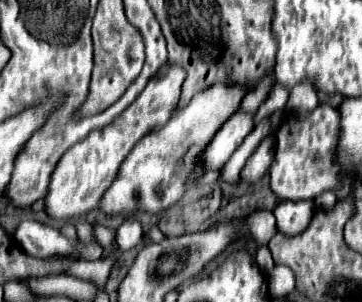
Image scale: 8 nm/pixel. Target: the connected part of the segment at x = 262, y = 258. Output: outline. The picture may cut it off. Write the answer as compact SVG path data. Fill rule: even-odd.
M261 245L261 247L257 249L255 261L257 261L257 265L259 265L263 271L269 271L269 267L273 267L273 265L275 265L275 263L273 263L273 259L271 259L271 251L269 251L269 247L267 247L267 245Z

